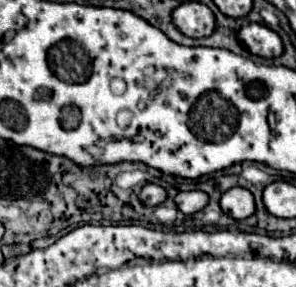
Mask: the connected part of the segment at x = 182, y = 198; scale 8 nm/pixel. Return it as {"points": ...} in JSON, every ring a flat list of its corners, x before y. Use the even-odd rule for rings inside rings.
{"points":[[194,189,194,191,182,191,176,195,176,205,182,213,196,213,200,209,204,209,208,203,208,195,200,189]]}

